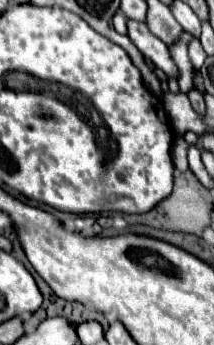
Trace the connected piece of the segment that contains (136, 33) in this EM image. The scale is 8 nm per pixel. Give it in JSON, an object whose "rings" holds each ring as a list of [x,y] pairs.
{"rings":[[[127,21],[129,27],[129,39],[135,43],[135,47],[143,53],[143,57],[147,57],[155,67],[159,67],[167,77],[179,77],[177,65],[173,65],[173,59],[169,55],[167,45],[155,37],[149,27],[145,23],[139,21]]]}

